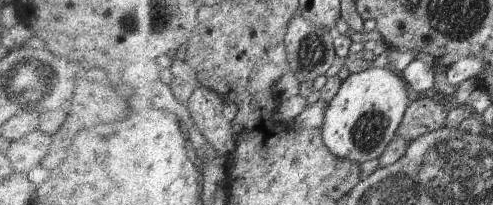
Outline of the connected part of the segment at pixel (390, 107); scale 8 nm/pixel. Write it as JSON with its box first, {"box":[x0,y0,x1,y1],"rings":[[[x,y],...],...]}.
{"box":[322,67,409,164],"rings":[[[370,67],[366,71],[350,75],[329,104],[322,134],[326,146],[339,157],[364,164],[378,160],[388,150],[396,128],[401,126],[402,114],[409,108],[406,86],[402,80],[388,72],[389,68]]]}

